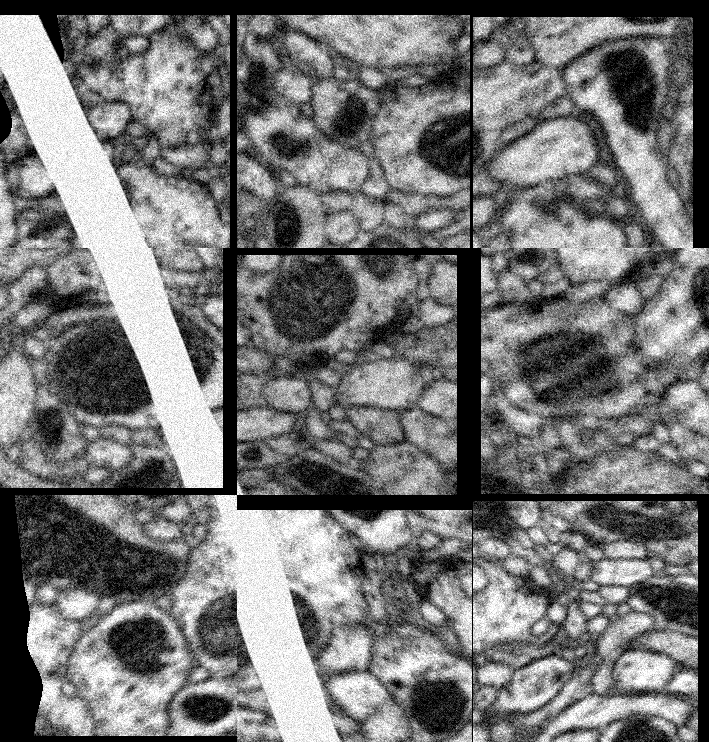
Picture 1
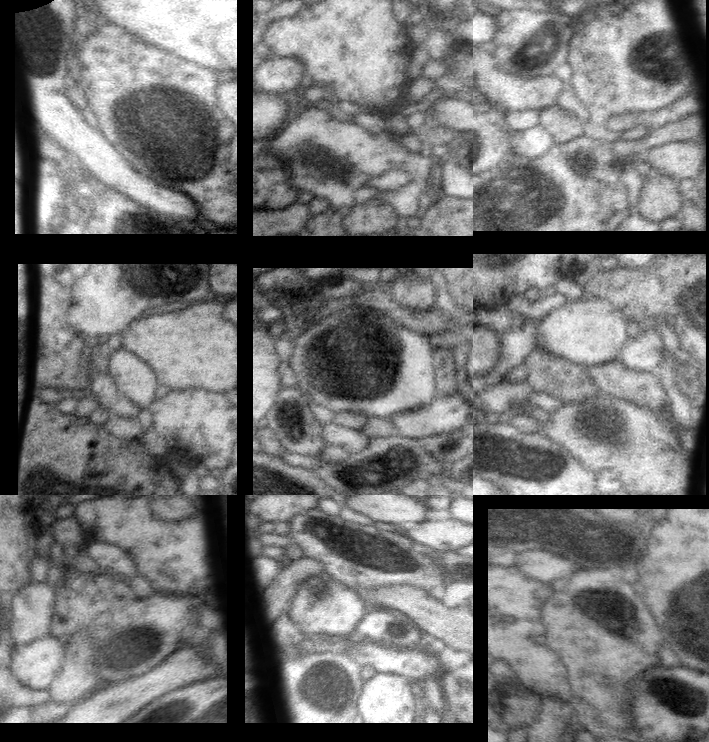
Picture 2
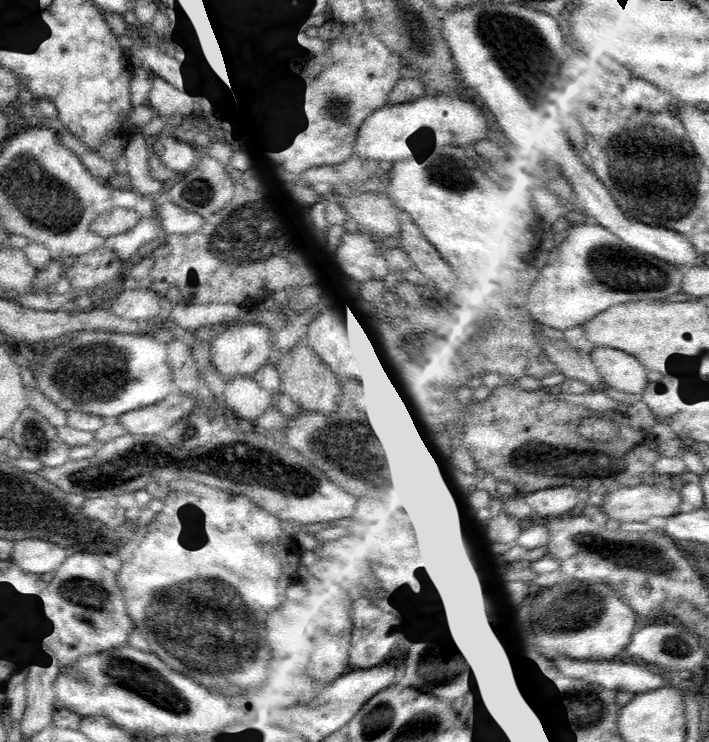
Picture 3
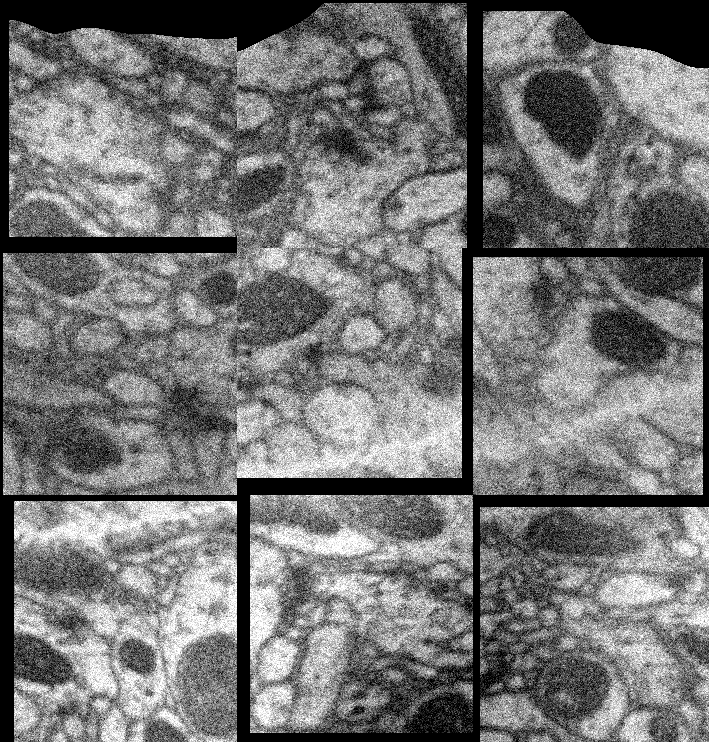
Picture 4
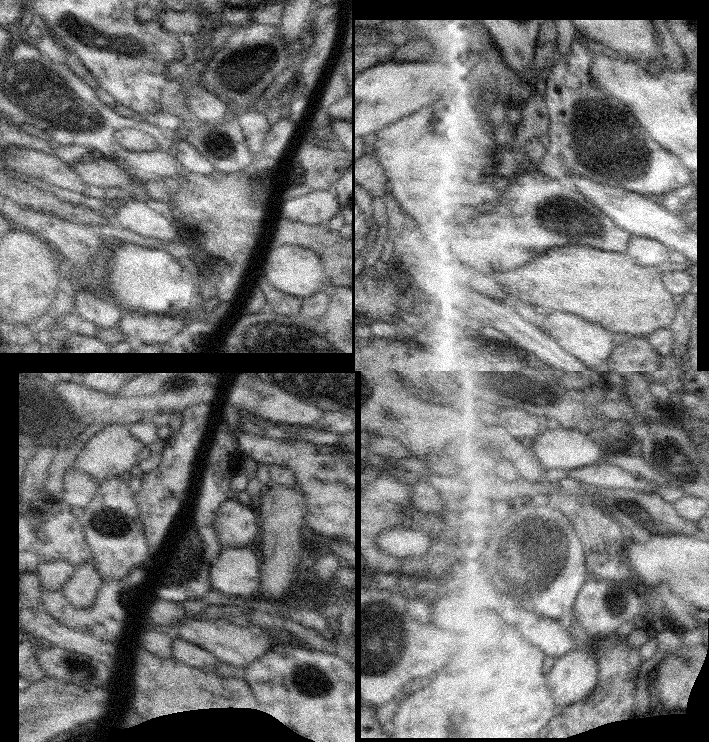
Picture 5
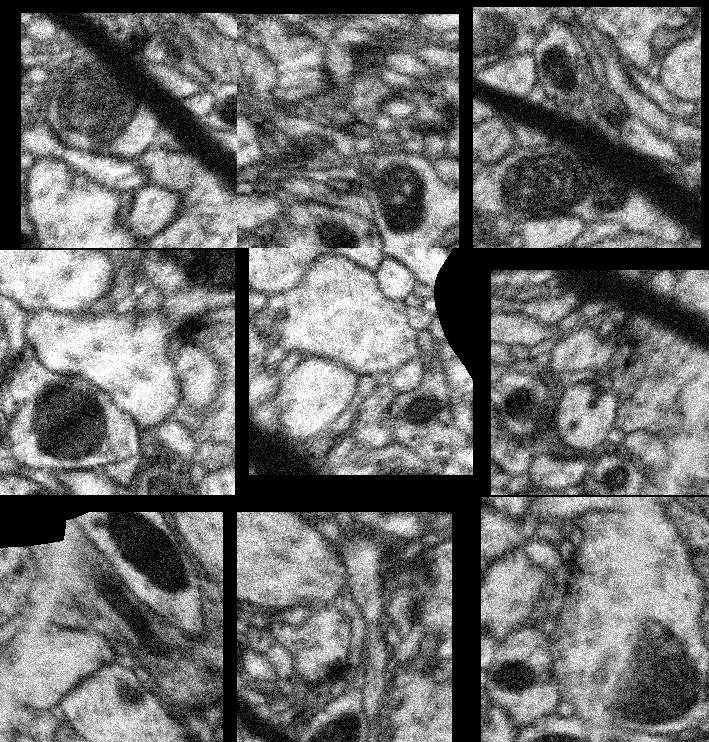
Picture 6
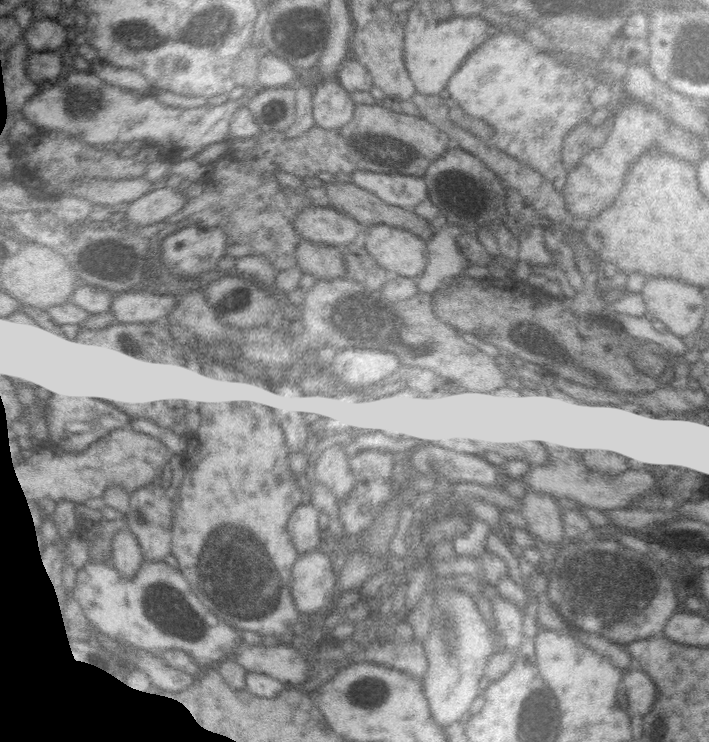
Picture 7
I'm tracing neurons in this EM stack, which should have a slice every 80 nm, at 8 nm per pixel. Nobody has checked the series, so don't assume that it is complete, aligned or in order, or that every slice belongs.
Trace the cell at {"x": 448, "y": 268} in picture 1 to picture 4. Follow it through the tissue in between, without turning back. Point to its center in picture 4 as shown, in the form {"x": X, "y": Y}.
{"x": 395, "y": 309}

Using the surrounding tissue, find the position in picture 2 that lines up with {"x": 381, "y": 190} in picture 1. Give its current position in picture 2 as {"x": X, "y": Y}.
{"x": 580, "y": 104}

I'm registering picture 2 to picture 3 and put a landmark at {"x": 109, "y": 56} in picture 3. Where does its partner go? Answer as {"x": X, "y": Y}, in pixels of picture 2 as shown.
{"x": 390, "y": 34}

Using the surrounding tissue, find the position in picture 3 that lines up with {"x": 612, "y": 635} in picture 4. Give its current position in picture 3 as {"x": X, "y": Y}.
{"x": 610, "y": 553}

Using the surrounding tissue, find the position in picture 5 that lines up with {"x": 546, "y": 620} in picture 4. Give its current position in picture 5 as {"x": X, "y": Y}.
{"x": 506, "y": 468}

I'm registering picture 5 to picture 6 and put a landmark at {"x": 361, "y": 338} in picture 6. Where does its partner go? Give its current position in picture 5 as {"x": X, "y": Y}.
{"x": 610, "y": 302}

